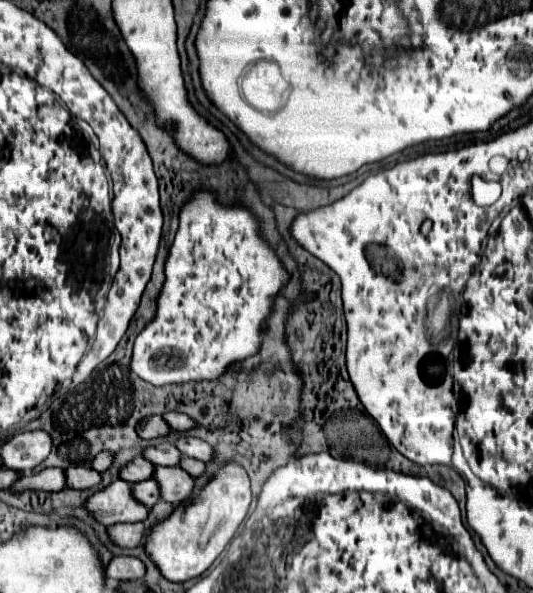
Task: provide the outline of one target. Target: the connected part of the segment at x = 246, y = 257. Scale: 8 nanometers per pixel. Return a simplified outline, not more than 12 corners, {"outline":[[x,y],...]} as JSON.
{"outline":[[196,193],[130,369],[220,377],[288,273],[250,211]]}

